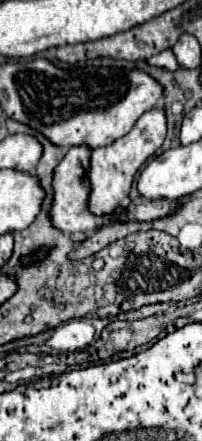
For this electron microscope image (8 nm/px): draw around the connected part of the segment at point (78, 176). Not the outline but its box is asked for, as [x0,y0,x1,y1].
[49,147,109,235]

